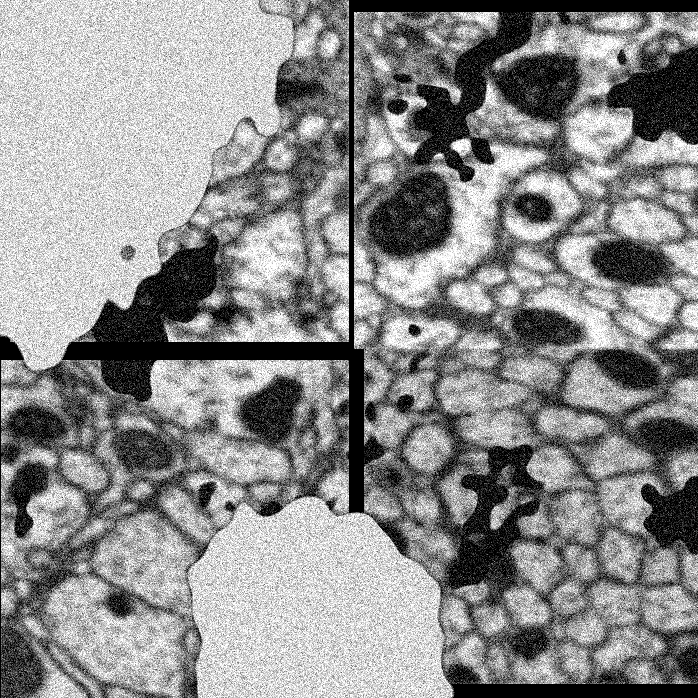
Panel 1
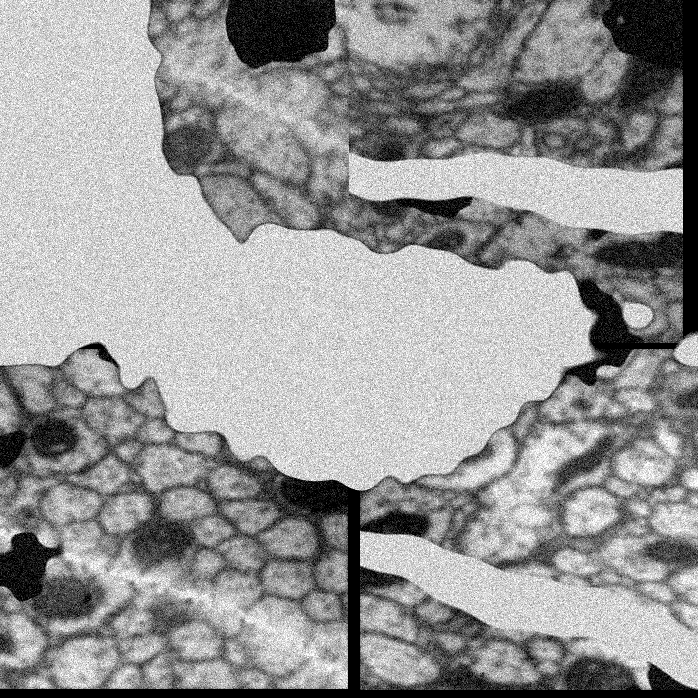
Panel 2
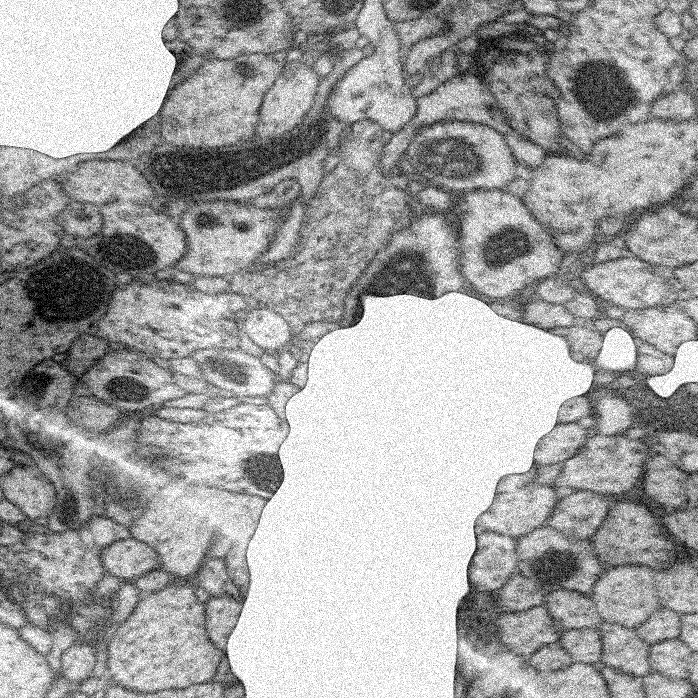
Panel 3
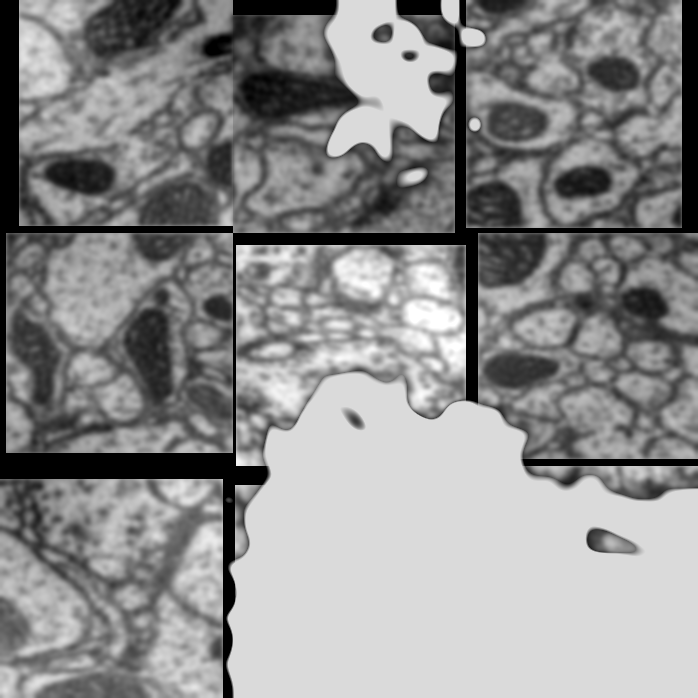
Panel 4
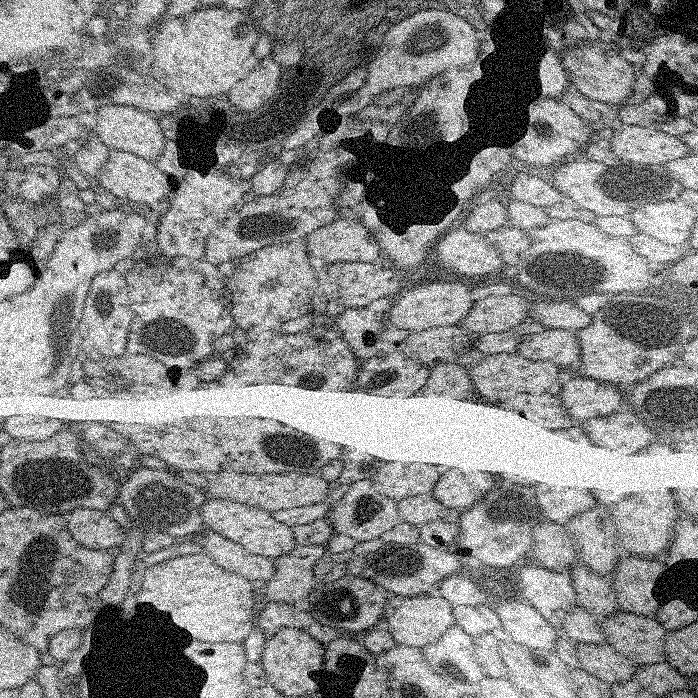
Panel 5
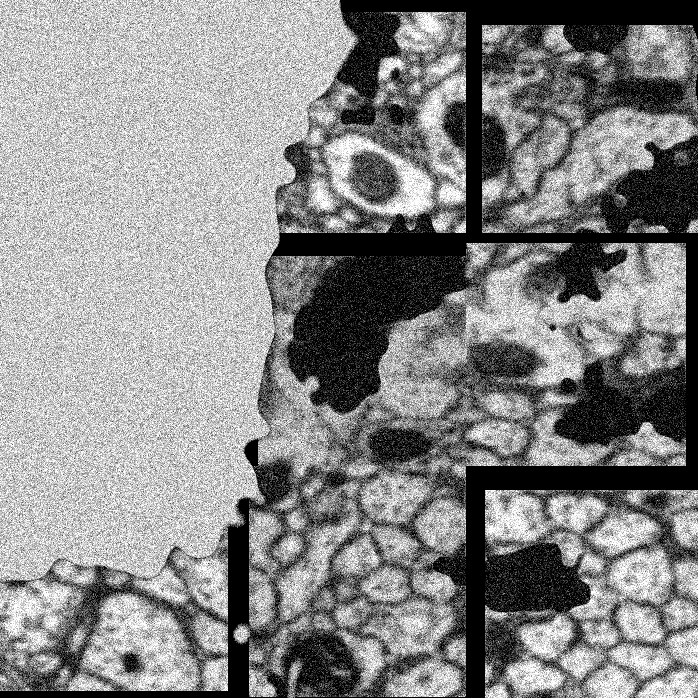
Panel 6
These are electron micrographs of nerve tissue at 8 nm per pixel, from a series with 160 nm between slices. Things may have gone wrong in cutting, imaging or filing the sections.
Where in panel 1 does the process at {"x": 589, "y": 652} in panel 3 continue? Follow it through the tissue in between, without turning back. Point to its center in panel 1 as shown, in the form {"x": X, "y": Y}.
{"x": 586, "y": 565}

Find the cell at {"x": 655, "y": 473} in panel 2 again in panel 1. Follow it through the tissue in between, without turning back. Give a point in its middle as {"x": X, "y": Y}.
{"x": 595, "y": 133}

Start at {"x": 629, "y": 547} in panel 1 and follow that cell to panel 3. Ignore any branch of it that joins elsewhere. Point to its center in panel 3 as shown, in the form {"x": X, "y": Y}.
{"x": 623, "y": 649}

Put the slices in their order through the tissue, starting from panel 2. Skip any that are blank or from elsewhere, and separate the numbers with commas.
2, 5, 1, 6, 4, 3

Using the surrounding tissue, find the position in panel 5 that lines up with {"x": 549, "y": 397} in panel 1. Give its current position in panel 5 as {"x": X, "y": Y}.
{"x": 577, "y": 374}

